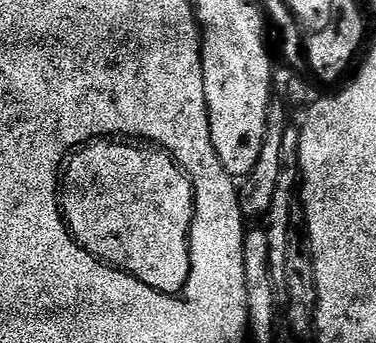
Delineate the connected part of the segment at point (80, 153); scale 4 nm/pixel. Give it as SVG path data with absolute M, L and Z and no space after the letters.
M107 133L107 135L90 135L82 143L73 143L67 151L62 151L62 159L56 160L56 166L54 166L54 207L60 217L63 229L66 230L66 239L70 239L70 243L74 243L74 247L78 247L80 254L86 255L86 260L100 264L106 271L114 271L119 277L134 279L136 286L147 287L153 295L164 297L169 303L184 303L190 296L190 270L194 267L194 178L190 175L190 167L182 164L180 153L175 153L172 149L166 148L166 143L160 142L157 137L130 135L129 133Z

